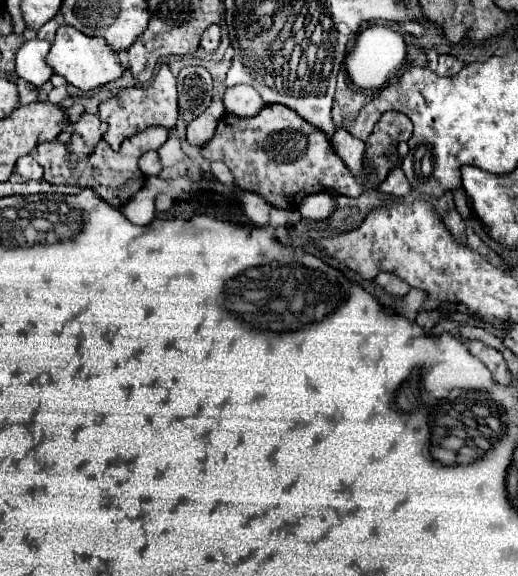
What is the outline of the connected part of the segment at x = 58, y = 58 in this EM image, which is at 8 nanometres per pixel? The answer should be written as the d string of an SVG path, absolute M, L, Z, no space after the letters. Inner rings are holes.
M67 24L59 26L45 60L55 74L63 76L69 84L83 92L103 86L111 80L117 80L123 74L123 66L115 60L115 52L105 44L105 40L101 40L99 36L85 36L83 32Z

